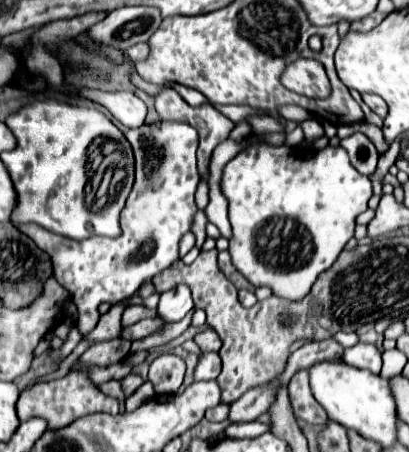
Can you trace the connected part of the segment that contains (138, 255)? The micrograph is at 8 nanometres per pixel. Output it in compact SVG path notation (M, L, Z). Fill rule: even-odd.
M156 123L156 125L142 125L138 129L130 129L126 133L130 141L134 157L136 157L136 183L129 194L126 207L120 215L122 235L116 239L110 237L90 237L84 241L74 241L56 233L46 231L40 225L18 225L22 233L26 233L42 251L46 251L52 259L54 277L56 281L72 293L76 309L78 309L78 331L80 335L90 333L98 323L98 305L100 303L120 303L134 295L134 291L144 283L150 281L152 275L170 267L178 259L178 241L184 233L190 231L192 217L196 213L194 193L198 187L198 169L196 169L196 149L198 149L198 133L188 123Z

